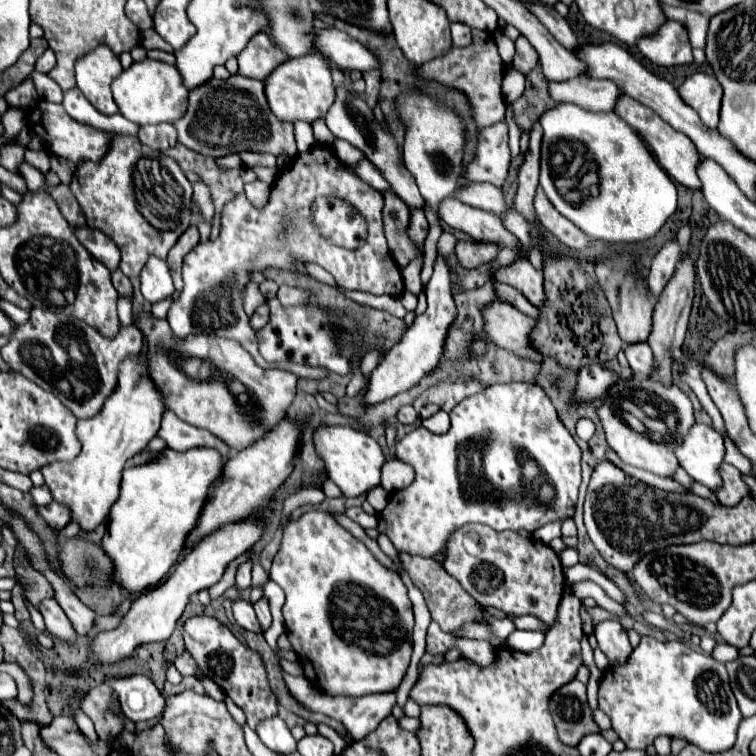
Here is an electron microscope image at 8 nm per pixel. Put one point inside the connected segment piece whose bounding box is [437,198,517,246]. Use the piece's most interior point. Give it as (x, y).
(479, 224)

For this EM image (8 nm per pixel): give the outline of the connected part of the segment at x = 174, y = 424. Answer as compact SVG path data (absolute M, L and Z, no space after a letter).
M171 410L165 412L165 420L163 420L157 436L161 436L167 442L167 446L177 452L185 452L193 446L209 446L209 448L217 448L225 458L229 458L229 454L231 454L229 446L225 446L225 442L221 442L209 430L189 426L187 422L179 420Z

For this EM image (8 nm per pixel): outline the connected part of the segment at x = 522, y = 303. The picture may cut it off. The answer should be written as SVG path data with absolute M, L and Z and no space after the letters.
M492 279L493 286L494 286L494 293L495 296L510 302L514 305L517 309L519 309L523 314L537 319L539 318L539 311L538 309L533 306L524 296L519 292L517 289L509 286L508 284L499 282Z

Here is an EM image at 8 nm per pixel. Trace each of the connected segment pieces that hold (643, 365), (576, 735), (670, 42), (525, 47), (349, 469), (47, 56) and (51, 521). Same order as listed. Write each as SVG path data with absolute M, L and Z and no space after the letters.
M633 344L633 348L625 348L625 356L629 360L629 366L639 376L649 376L653 372L653 352L649 344Z
M573 680L557 690L549 708L559 732L559 740L567 746L577 746L583 736L599 732L599 726L593 722L593 714L587 704L585 684L579 680Z
M667 20L655 34L637 40L639 52L659 66L681 66L693 62L685 24Z
M519 36L515 40L515 58L513 58L513 66L517 70L521 70L523 74L527 74L529 70L533 70L537 66L537 52L533 52L533 46Z
M341 426L319 428L315 432L315 448L323 458L327 476L341 488L343 496L357 498L381 484L381 468L387 462L387 458L381 446L377 444L377 440L373 440L365 432L353 428L341 428Z
M47 48L47 50L43 52L43 56L37 60L35 70L37 70L37 72L47 74L47 72L51 72L51 70L53 70L53 66L55 66L55 52L53 52L51 48Z
M51 502L51 504L47 504L47 506L36 507L38 515L47 522L47 526L51 526L51 528L57 528L57 530L61 530L61 528L65 528L67 524L69 524L69 518L71 518L71 510L69 508L65 508L63 504L59 504L59 502Z

